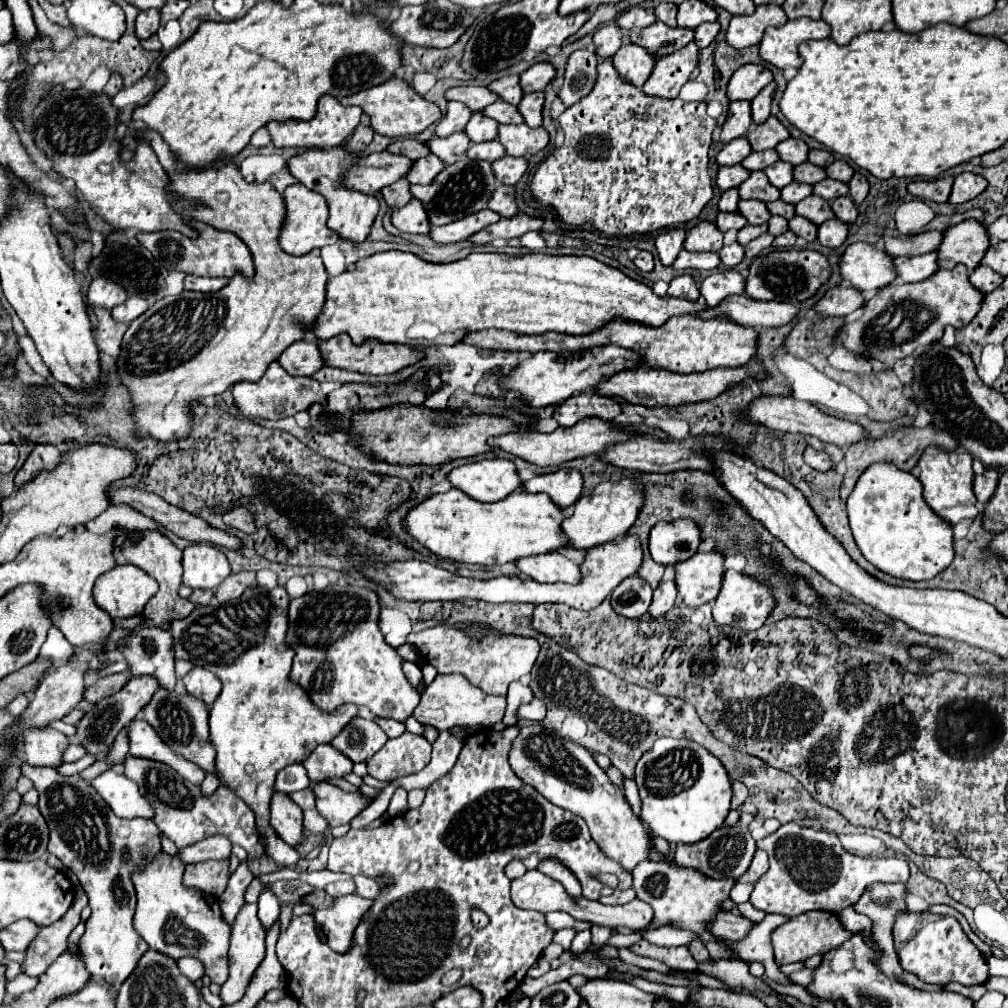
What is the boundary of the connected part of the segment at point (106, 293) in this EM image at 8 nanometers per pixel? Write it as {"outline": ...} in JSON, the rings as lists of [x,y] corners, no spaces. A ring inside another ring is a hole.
{"outline":[[[96,277],[88,289],[88,301],[94,305],[106,307],[106,309],[114,309],[116,305],[124,303],[126,297],[128,295],[124,293],[124,287],[116,285],[114,281],[108,281],[104,277]]]}

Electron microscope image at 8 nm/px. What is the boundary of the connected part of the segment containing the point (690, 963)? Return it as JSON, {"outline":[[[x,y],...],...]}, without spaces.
{"outline":[[[642,941],[642,943],[632,945],[630,951],[650,957],[650,959],[658,959],[674,969],[684,969],[684,971],[698,969],[698,963],[690,955],[688,947],[658,947],[658,945],[650,945],[648,941]]]}

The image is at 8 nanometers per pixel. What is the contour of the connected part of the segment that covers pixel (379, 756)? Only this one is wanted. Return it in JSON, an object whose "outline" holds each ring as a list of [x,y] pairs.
{"outline":[[[406,731],[402,737],[388,739],[388,743],[366,761],[368,775],[380,781],[392,781],[416,773],[428,765],[430,749],[432,747],[424,737]]]}

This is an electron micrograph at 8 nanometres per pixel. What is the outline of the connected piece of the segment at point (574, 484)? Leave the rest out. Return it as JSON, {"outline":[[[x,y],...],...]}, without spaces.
{"outline":[[[558,469],[554,473],[538,475],[524,483],[528,493],[548,493],[560,509],[568,509],[582,497],[584,481],[576,469]]]}

